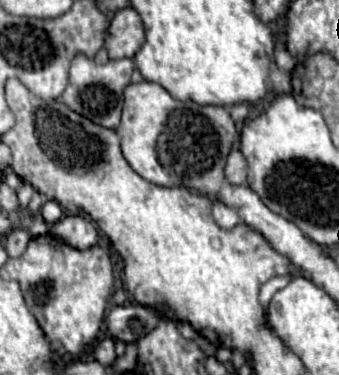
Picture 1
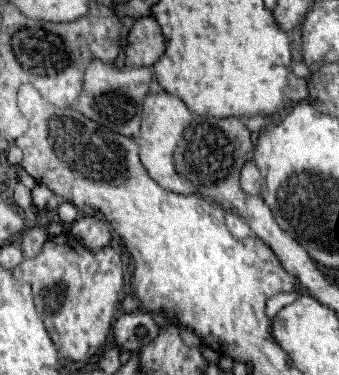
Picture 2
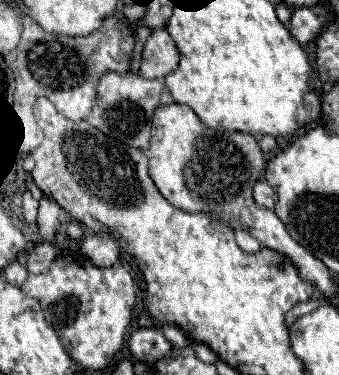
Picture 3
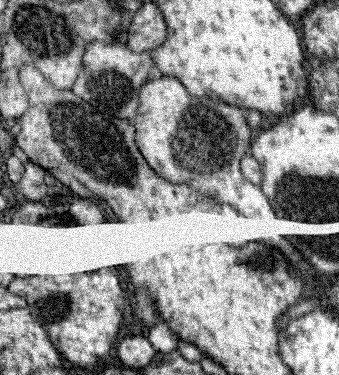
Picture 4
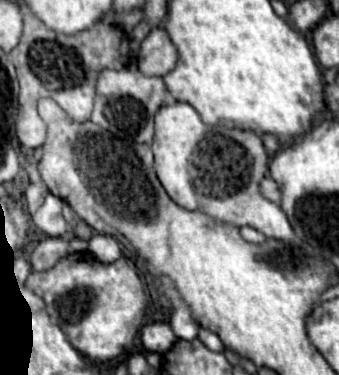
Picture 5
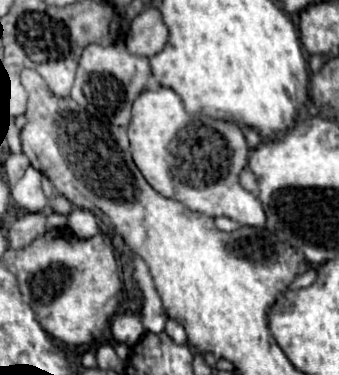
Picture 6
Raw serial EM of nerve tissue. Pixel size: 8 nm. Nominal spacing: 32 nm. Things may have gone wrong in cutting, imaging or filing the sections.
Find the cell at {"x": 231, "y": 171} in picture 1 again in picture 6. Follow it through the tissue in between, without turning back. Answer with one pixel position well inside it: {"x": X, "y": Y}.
{"x": 248, "y": 180}

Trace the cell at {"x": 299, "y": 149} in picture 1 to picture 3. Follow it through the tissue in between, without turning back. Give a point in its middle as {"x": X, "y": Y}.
{"x": 322, "y": 200}

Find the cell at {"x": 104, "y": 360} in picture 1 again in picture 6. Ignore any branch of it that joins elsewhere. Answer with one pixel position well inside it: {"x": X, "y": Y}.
{"x": 108, "y": 360}

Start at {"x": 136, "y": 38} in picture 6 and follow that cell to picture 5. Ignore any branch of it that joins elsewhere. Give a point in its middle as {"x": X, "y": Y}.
{"x": 158, "y": 56}

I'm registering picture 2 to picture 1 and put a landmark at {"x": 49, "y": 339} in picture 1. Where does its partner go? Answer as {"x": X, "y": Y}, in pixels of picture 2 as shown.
{"x": 56, "y": 348}

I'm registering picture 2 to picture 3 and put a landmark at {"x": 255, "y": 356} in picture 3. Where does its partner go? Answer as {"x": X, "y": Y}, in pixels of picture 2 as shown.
{"x": 239, "y": 340}

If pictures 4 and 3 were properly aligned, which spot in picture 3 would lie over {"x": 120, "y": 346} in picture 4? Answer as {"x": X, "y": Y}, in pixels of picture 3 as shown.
{"x": 133, "y": 341}

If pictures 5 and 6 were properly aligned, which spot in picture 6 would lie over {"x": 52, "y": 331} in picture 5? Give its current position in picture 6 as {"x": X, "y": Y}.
{"x": 22, "y": 309}

